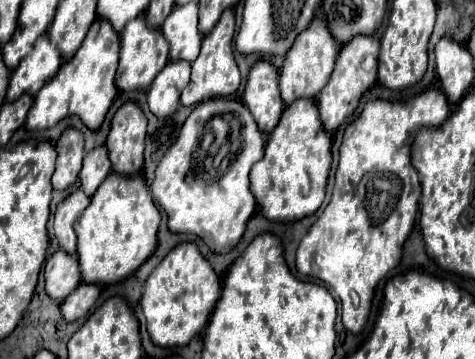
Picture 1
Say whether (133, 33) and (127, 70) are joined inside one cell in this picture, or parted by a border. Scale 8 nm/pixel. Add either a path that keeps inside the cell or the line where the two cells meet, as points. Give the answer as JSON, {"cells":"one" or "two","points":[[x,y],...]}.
{"cells":"one","points":[[128,53]]}

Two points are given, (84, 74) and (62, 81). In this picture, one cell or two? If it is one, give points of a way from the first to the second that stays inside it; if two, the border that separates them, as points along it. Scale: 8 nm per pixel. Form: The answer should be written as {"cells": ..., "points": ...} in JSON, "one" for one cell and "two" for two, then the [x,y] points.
{"cells":"one","points":[[74,83]]}

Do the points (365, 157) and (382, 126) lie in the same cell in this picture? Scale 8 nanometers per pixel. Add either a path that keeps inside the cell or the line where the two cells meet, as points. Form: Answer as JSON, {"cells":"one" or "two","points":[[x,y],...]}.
{"cells":"one","points":[[368,147]]}

